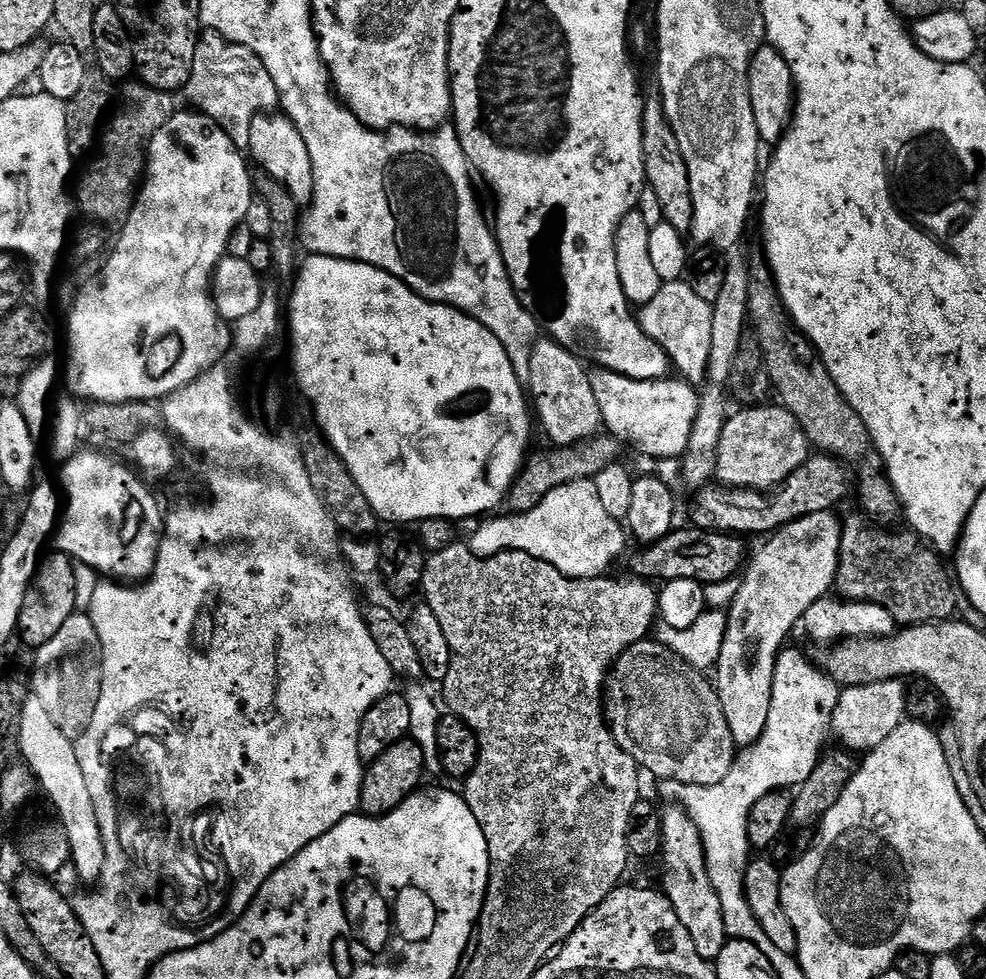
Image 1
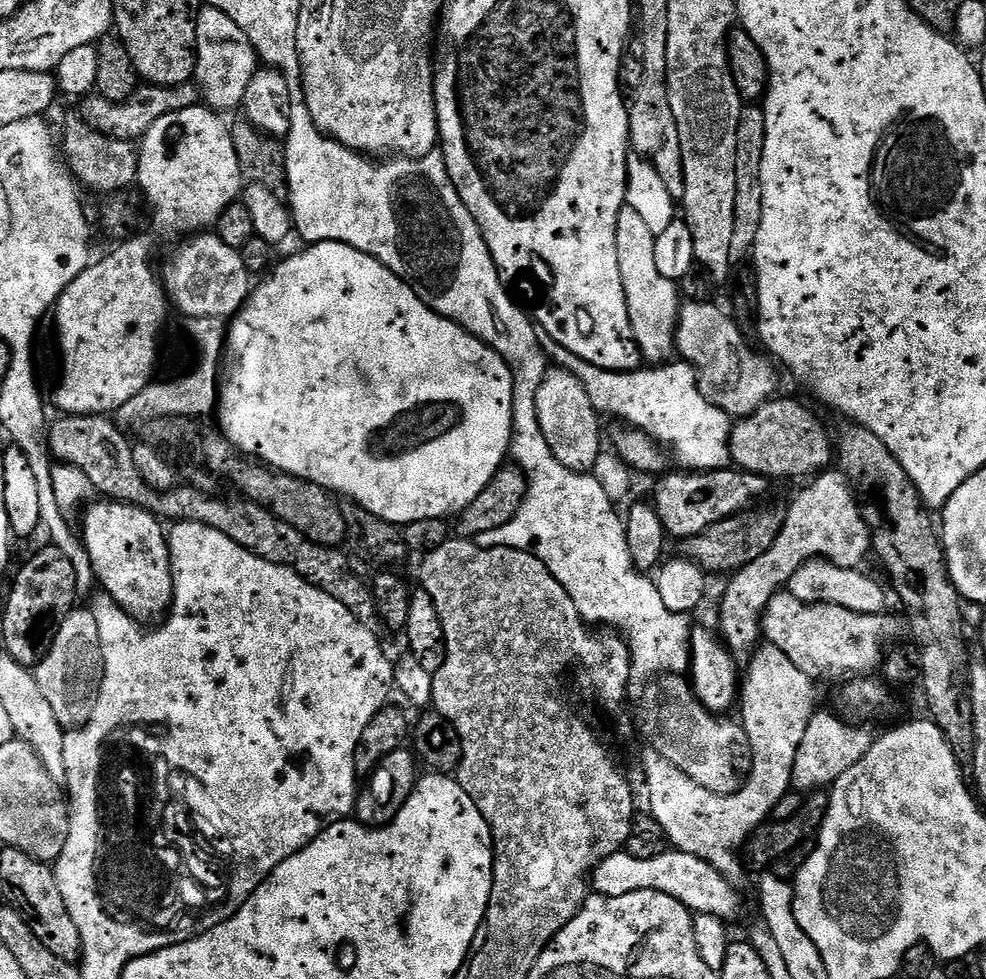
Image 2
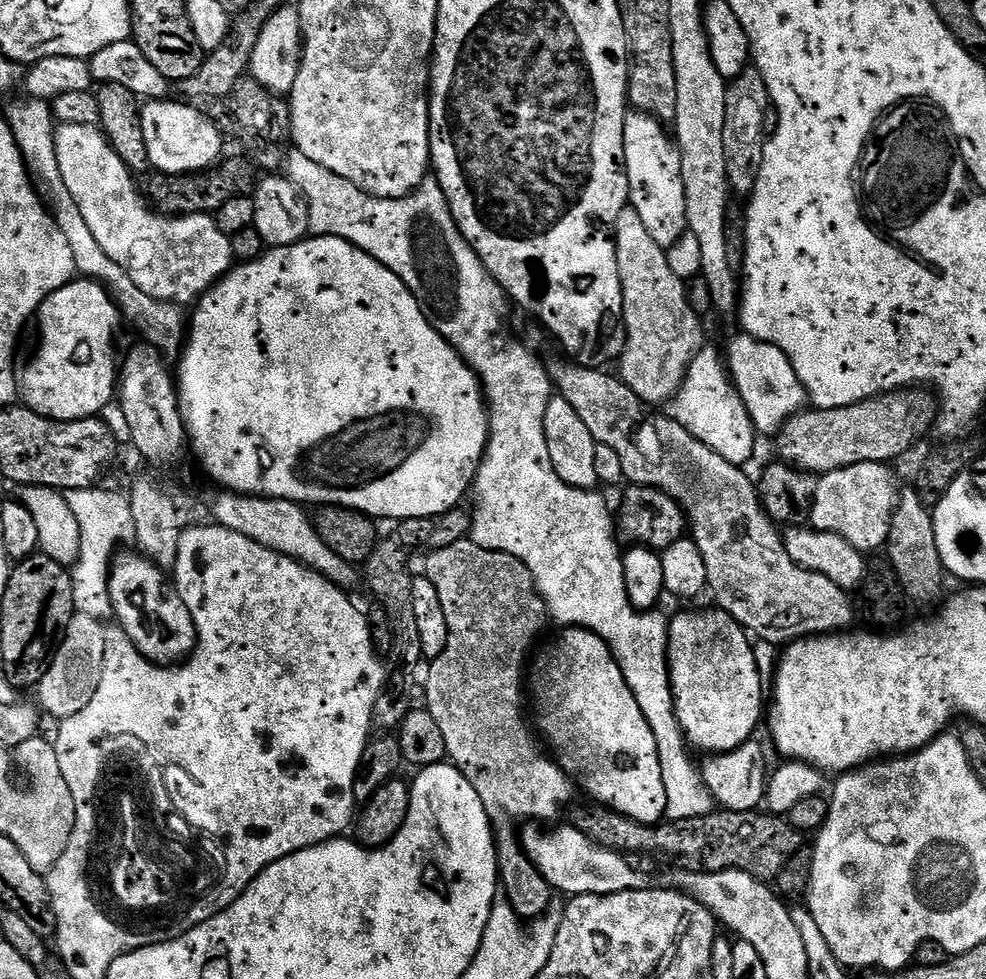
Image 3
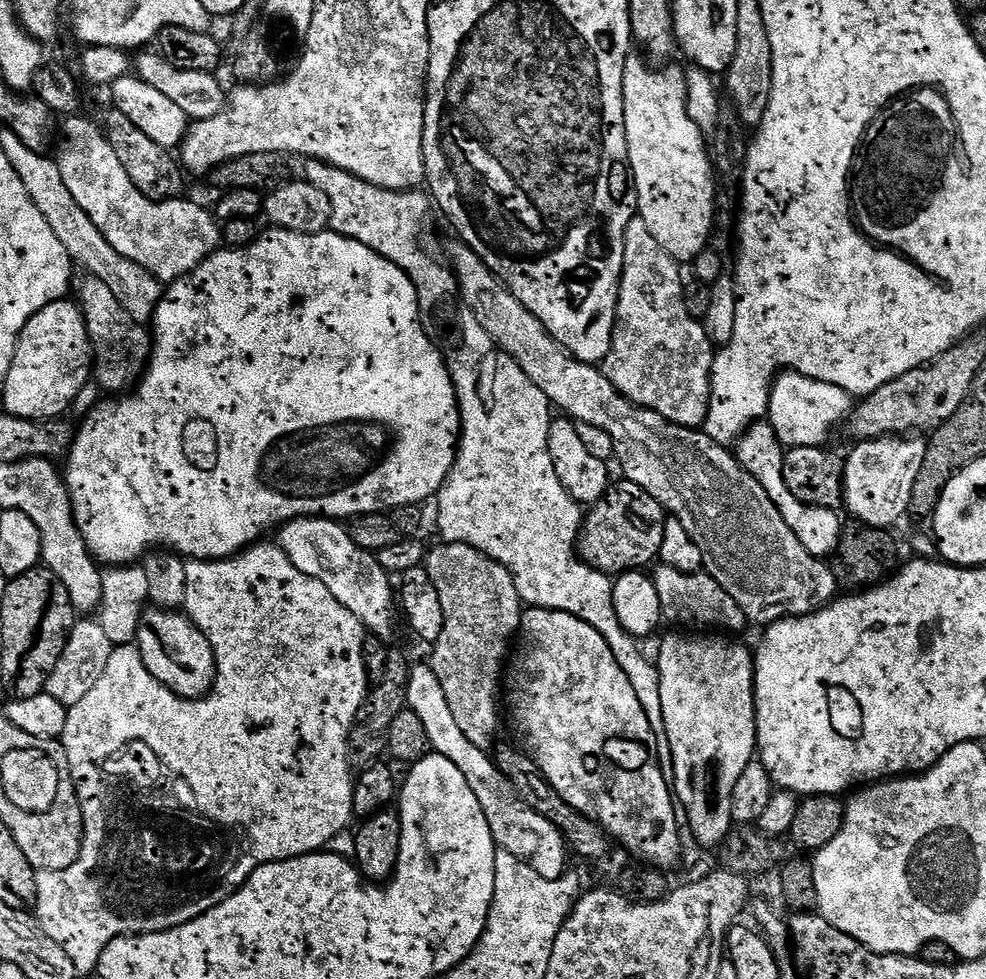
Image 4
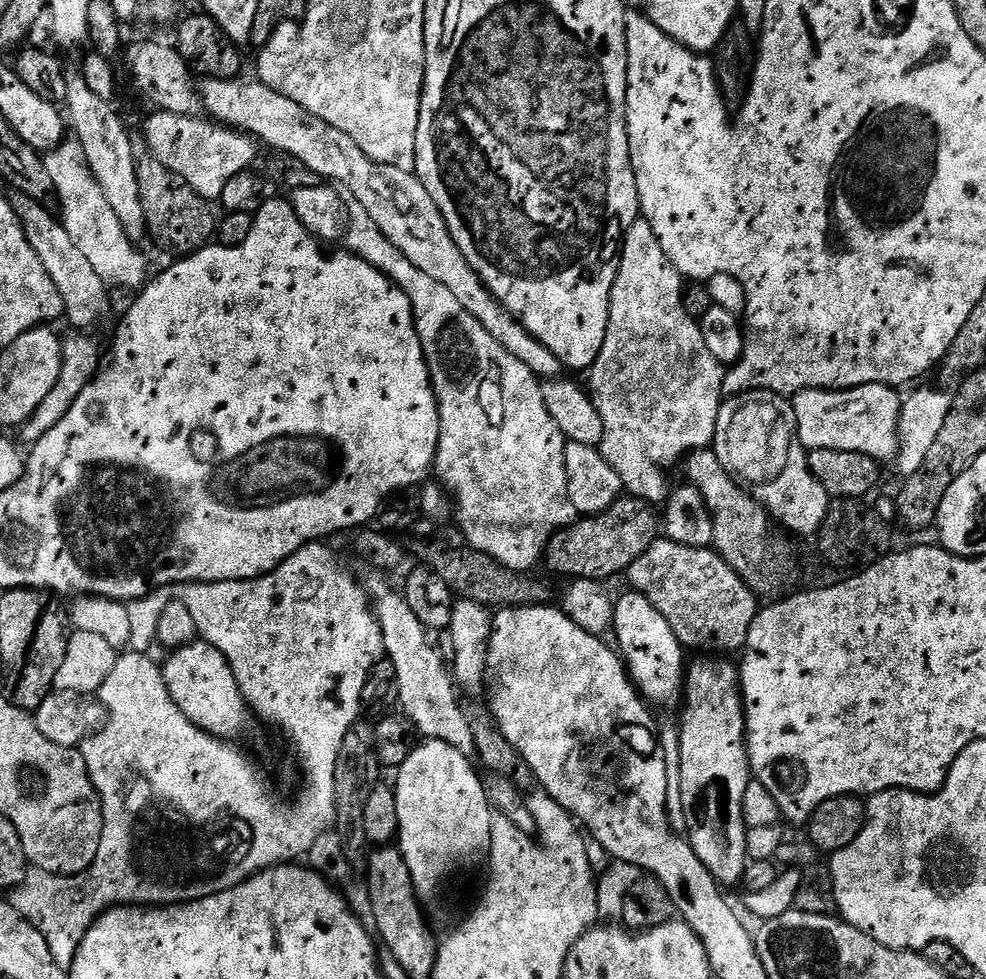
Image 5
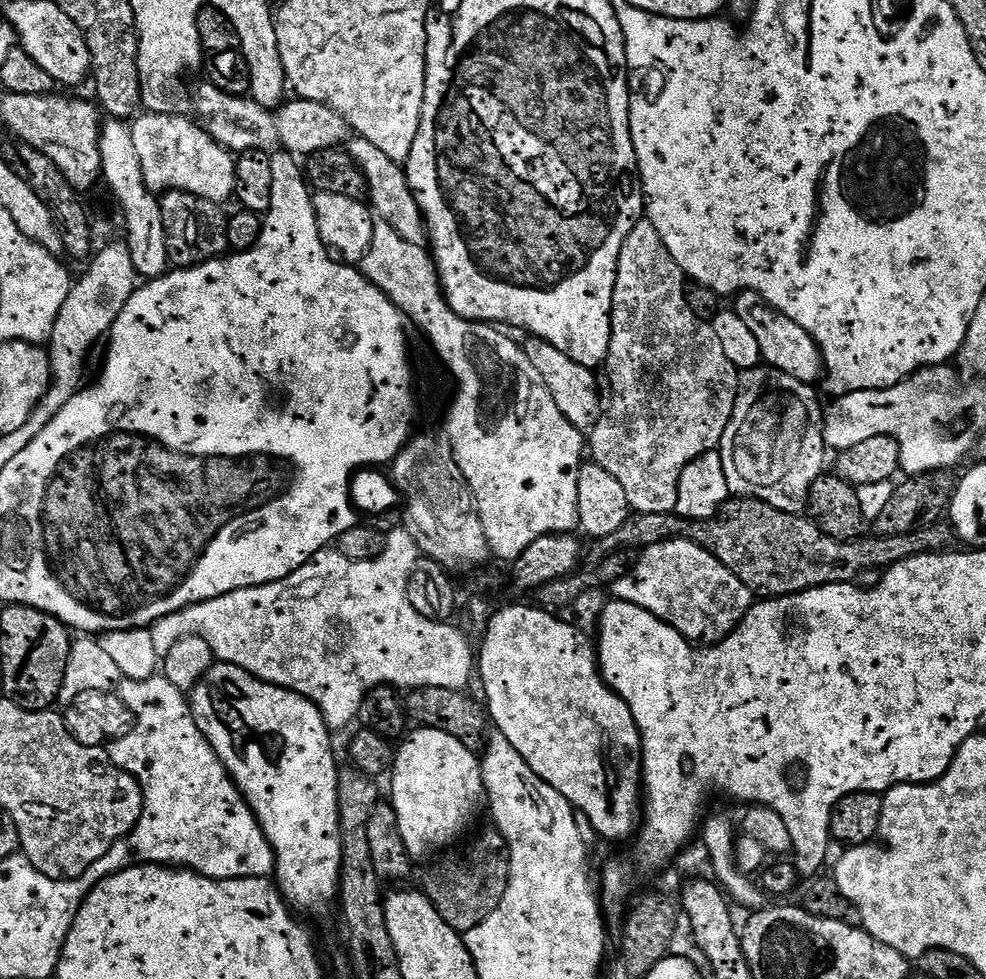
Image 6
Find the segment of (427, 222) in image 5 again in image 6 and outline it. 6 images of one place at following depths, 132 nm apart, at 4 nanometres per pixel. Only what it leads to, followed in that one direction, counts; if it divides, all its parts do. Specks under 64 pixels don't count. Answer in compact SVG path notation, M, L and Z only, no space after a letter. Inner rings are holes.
M349 139L346 151L366 178L368 183L367 199L370 201L373 213L396 230L402 238L406 238L406 242L423 245L426 240L424 215L420 213L420 207L410 190L407 171L397 161L386 158L386 154L382 154L382 150L378 150L378 146L374 146L374 142L369 140Z

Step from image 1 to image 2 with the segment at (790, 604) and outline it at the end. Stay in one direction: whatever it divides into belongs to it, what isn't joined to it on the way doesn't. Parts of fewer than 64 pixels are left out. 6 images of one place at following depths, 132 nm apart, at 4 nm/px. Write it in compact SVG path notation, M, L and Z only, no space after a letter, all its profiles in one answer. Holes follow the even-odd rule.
M825 470L808 483L812 482L793 498L788 512L783 513L784 525L778 538L774 538L774 546L729 579L732 581L720 600L718 632L737 657L748 658L756 651L762 640L764 611L777 592L791 585L792 575L801 571L805 567L803 564L821 560L838 568L859 569L860 563L870 556L872 531L868 529L860 512L860 501L844 473Z

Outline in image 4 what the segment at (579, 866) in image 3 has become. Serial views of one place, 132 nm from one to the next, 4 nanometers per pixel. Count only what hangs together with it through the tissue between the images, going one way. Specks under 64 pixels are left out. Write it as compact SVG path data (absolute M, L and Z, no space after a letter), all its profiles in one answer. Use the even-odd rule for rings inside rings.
M427 663L411 665L408 673L407 707L418 714L422 727L426 729L426 738L431 751L442 758L450 758L458 770L462 770L462 778L466 778L466 786L474 790L474 798L482 805L482 814L486 814L486 822L490 822L490 834L494 838L497 849L514 854L524 864L529 864L542 878L556 880L569 871L568 856L570 849L564 833L560 832L542 814L538 814L516 795L507 780L496 768L496 761L485 749L474 746L466 734L458 727L454 714L450 714L450 706L446 694L442 694L442 686L432 673Z

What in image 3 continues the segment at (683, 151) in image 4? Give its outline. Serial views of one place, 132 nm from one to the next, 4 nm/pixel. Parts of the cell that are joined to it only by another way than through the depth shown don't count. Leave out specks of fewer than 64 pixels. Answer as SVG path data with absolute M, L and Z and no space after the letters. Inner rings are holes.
M633 111L624 118L624 168L628 171L628 199L630 206L638 210L650 238L665 250L678 242L688 231L686 218L686 194L684 193L684 167L680 161L679 147L671 135L664 133L665 125L654 116Z

